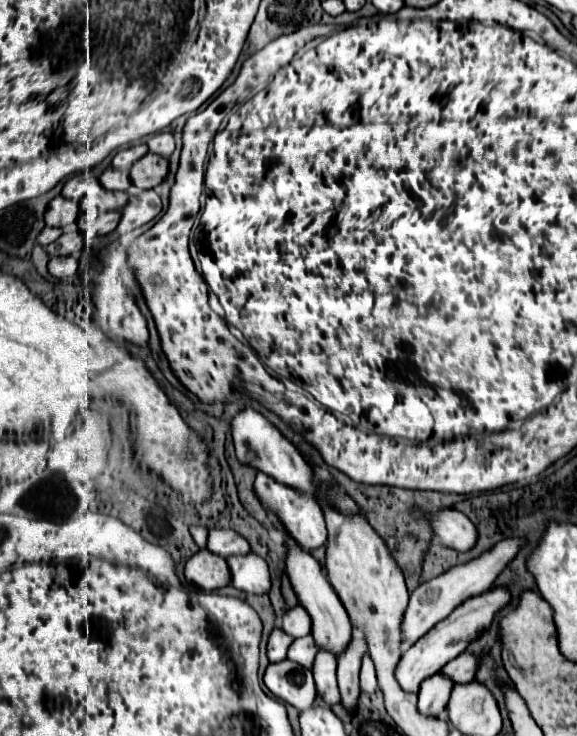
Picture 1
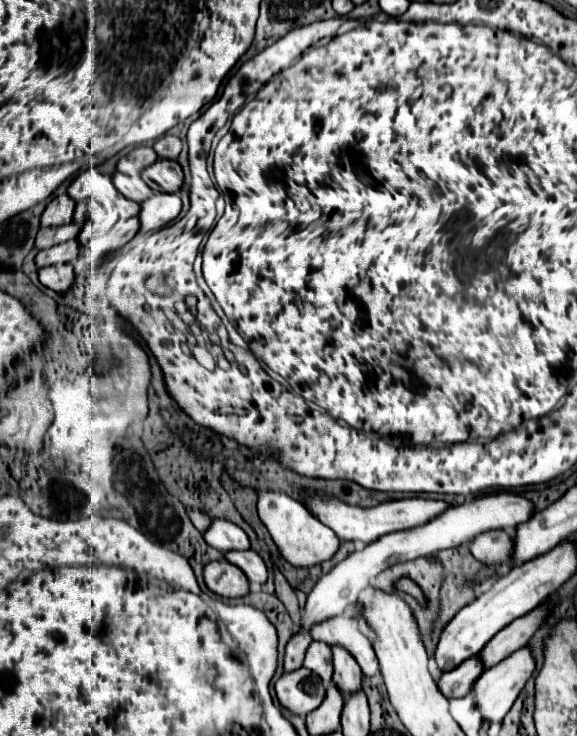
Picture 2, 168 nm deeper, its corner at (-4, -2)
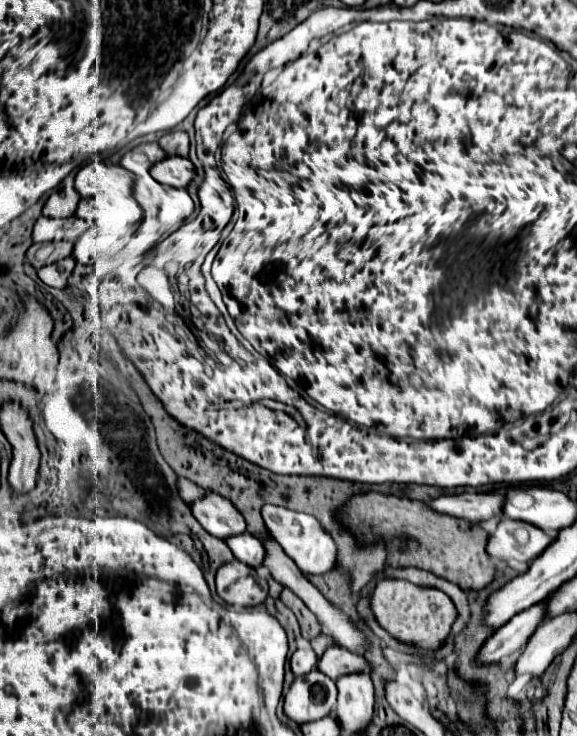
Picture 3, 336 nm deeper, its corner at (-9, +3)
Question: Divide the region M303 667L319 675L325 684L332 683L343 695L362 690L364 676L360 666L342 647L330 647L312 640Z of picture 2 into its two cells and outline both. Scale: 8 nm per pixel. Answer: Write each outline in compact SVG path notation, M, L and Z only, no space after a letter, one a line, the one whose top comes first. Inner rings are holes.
M312 640L306 650L303 667L319 675L325 684L330 684L334 674L332 648Z
M331 647L334 674L331 683L339 688L343 695L352 695L362 690L363 673L356 659L342 647Z

